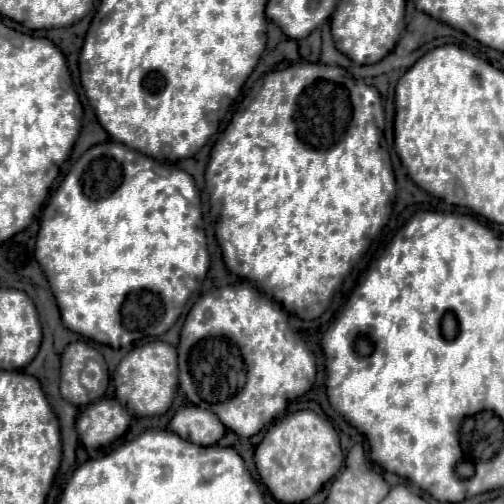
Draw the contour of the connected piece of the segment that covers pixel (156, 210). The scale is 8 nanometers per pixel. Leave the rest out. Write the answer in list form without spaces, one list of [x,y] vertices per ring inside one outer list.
[[[104,142],[104,144],[92,146],[90,150],[86,150],[76,160],[76,164],[68,172],[68,176],[62,180],[58,190],[50,196],[44,206],[42,220],[40,220],[40,232],[36,238],[36,260],[42,266],[42,270],[46,272],[46,278],[48,278],[48,284],[50,284],[54,296],[56,296],[64,326],[70,328],[72,332],[78,332],[78,334],[94,340],[94,342],[108,344],[115,349],[127,347],[138,340],[144,340],[144,338],[156,338],[160,334],[168,332],[174,326],[174,322],[178,320],[178,316],[182,314],[182,310],[188,302],[188,296],[200,288],[202,277],[205,277],[209,269],[209,265],[196,265],[198,250],[204,248],[200,242],[205,239],[204,231],[198,226],[200,217],[200,201],[194,179],[184,170],[175,165],[160,163],[153,158],[148,158],[136,150],[126,148],[120,142]]]

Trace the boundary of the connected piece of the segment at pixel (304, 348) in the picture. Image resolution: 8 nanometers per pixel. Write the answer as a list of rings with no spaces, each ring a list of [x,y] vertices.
[[[246,282],[222,286],[198,298],[182,326],[178,358],[180,390],[186,398],[200,408],[212,410],[226,428],[246,438],[258,434],[264,426],[276,420],[286,410],[288,402],[306,394],[316,380],[316,358],[308,344],[290,330],[288,312]]]

